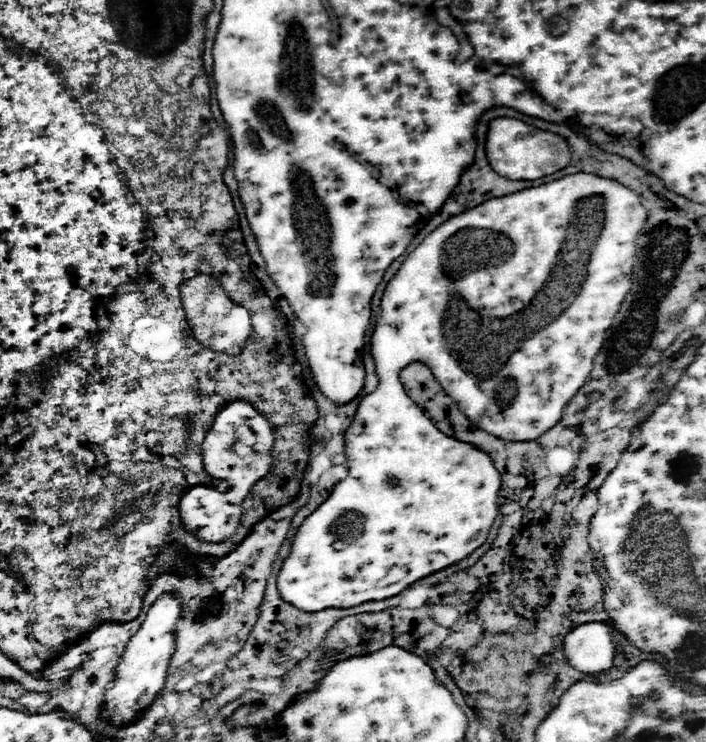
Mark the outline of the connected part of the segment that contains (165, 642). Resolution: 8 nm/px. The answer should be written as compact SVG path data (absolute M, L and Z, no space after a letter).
M162 593L154 605L150 607L142 627L138 629L136 635L130 637L124 655L120 657L120 665L116 669L114 681L108 685L108 707L102 711L102 717L108 719L114 725L122 725L122 723L130 723L130 719L134 719L134 715L138 715L138 711L144 711L154 699L156 695L162 691L166 675L168 675L168 667L174 655L174 647L176 647L176 631L178 631L178 621L182 617L182 603L174 593Z

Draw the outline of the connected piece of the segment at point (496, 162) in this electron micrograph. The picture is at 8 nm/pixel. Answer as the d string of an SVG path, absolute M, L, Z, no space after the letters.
M496 117L488 123L486 157L488 157L490 167L502 177L538 179L538 177L556 173L560 167L566 167L570 159L570 149L568 149L568 143L560 135L536 129L518 119Z

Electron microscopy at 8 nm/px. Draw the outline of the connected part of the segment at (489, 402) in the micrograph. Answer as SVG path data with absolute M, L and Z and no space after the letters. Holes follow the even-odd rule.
M574 173L568 177L562 177L552 183L536 185L532 191L516 191L514 195L504 195L504 197L494 197L488 199L486 203L468 209L464 213L452 215L436 227L402 263L402 267L396 271L396 275L390 279L390 283L384 289L382 301L380 301L380 317L376 319L376 327L372 333L372 357L376 363L376 375L378 375L378 387L376 391L368 393L362 397L354 425L356 431L350 431L354 435L346 435L346 459L348 459L348 475L342 479L330 493L330 497L314 511L310 513L304 523L300 525L292 551L288 559L284 561L280 575L278 575L278 593L280 597L298 607L300 611L322 611L328 607L354 607L366 601L378 601L378 599L388 599L404 591L408 585L414 581L428 577L440 569L446 569L464 557L468 557L474 549L478 549L486 537L488 531L498 515L498 494L502 485L501 475L496 471L494 463L490 463L490 457L482 451L474 451L474 447L466 447L466 443L458 443L450 439L448 435L442 435L438 427L422 413L422 409L406 395L402 383L400 383L400 371L410 365L412 361L426 363L438 383L442 385L444 391L454 393L454 403L460 407L460 411L478 427L490 431L492 435L500 439L510 439L510 441L534 441L548 429L552 429L560 419L562 419L562 409L564 405L574 397L574 393L584 385L592 371L592 361L602 349L606 341L606 329L612 325L616 313L620 311L620 305L626 297L626 293L632 287L630 275L634 271L634 259L636 259L636 239L640 229L644 227L648 219L648 211L642 207L640 197L636 191L624 187L622 183L606 177L598 177L592 173ZM462 269L476 269L468 271L462 277ZM536 295L540 295L540 305L534 309L532 303ZM392 569L402 571L402 581L392 583L384 589L376 589L376 581L386 577Z

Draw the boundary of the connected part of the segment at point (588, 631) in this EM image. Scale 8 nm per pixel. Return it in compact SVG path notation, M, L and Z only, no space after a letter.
M584 623L564 639L564 653L572 667L586 675L600 675L612 667L614 643L608 623Z

